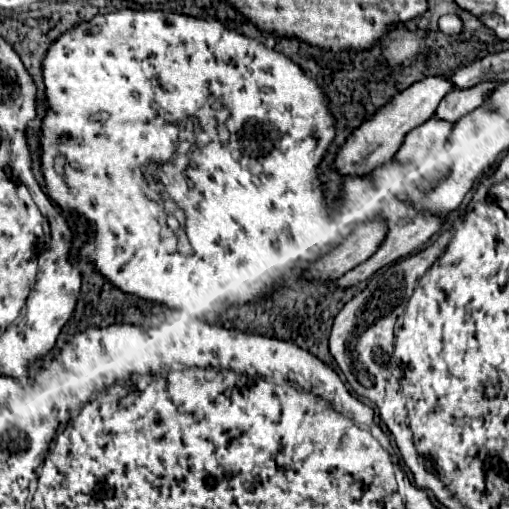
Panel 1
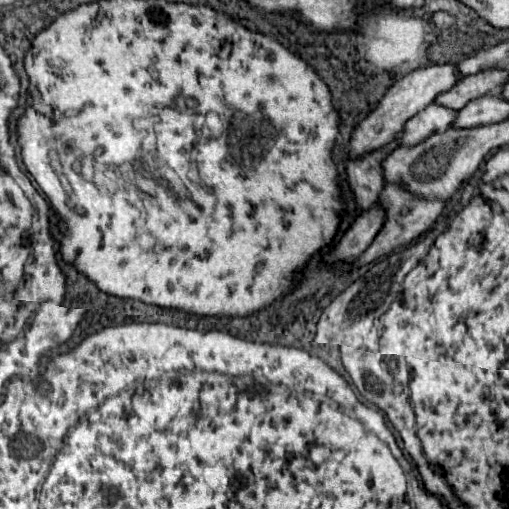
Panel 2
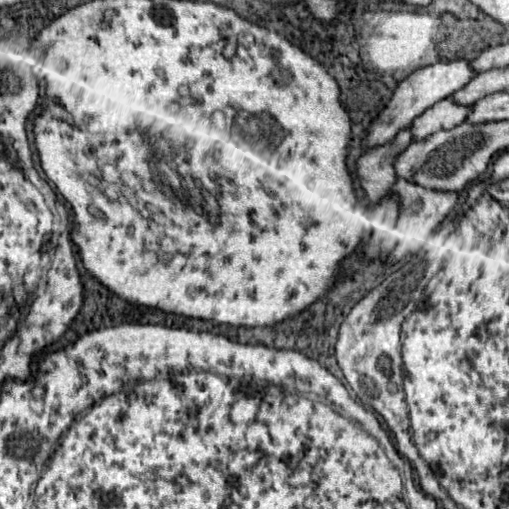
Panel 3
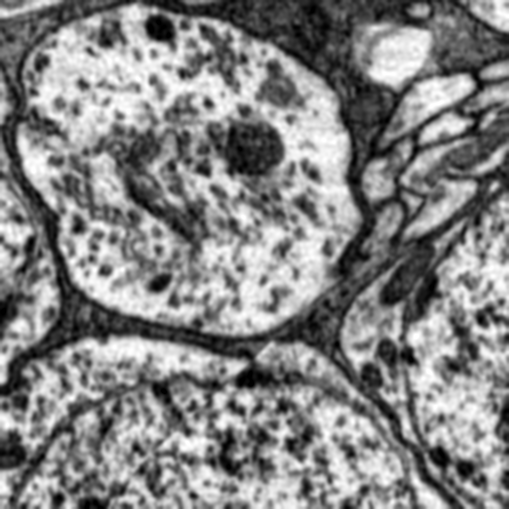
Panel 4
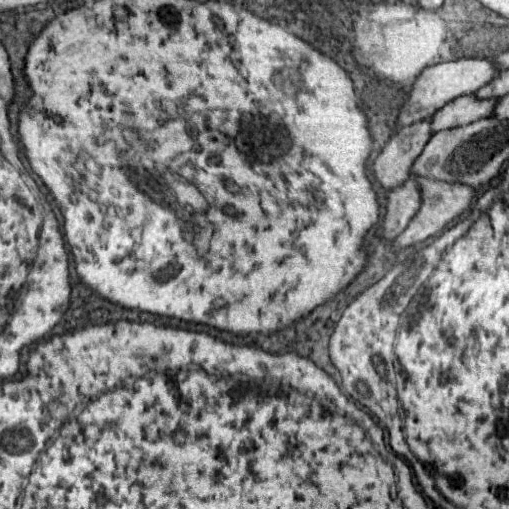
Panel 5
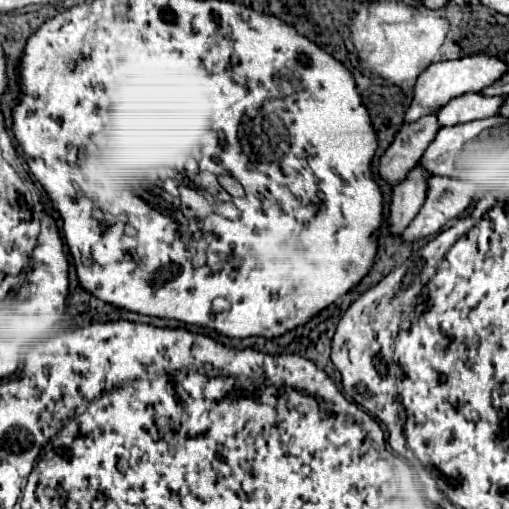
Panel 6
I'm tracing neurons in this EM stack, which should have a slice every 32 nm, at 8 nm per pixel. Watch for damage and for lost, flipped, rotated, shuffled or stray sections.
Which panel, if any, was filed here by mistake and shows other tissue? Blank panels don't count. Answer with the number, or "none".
none

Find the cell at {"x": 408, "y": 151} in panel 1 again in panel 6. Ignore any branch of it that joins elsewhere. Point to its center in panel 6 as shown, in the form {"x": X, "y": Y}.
{"x": 460, "y": 110}

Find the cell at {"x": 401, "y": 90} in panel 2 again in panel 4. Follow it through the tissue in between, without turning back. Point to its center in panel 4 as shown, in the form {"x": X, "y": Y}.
{"x": 425, "y": 98}

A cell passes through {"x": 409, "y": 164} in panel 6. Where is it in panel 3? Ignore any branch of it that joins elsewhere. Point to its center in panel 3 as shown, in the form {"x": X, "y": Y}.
{"x": 376, "y": 169}

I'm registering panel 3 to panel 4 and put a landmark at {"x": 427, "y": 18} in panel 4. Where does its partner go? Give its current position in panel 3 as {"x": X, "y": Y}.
{"x": 429, "y": 4}

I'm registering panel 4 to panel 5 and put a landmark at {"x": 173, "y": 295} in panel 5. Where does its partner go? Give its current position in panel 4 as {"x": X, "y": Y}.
{"x": 163, "y": 306}

